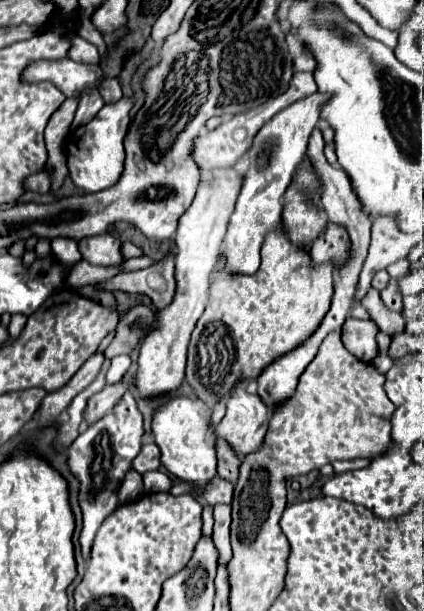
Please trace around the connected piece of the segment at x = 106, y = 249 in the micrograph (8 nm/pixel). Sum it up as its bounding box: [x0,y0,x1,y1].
[78,233,124,266]

